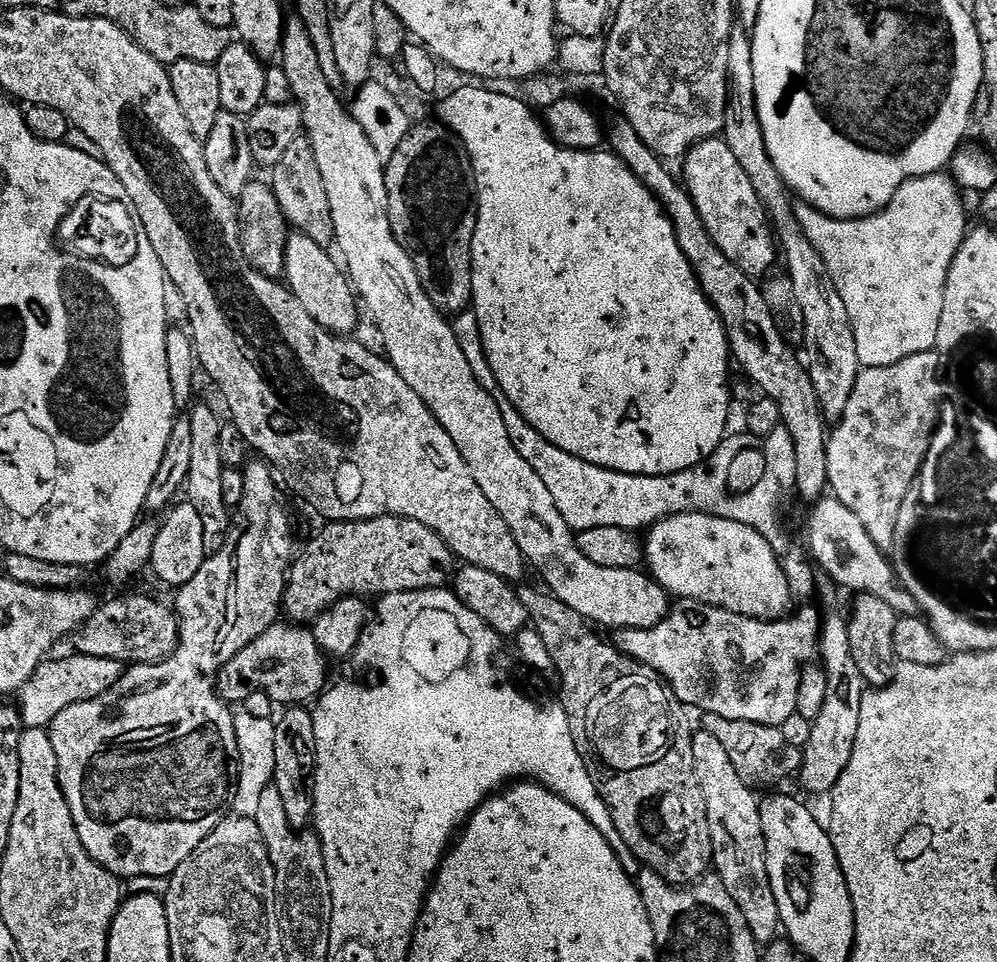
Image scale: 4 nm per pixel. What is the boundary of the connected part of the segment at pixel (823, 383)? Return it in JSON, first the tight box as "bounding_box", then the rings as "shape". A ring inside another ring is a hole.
{"bounding_box":[722,30,861,426],"shape":[[[740,30],[733,31],[730,42],[729,65],[727,66],[727,114],[724,119],[724,130],[722,139],[734,153],[734,158],[742,165],[750,184],[755,193],[758,194],[759,201],[768,214],[769,223],[773,226],[773,233],[777,239],[777,245],[781,252],[783,261],[786,260],[788,272],[786,278],[791,282],[792,299],[802,310],[804,319],[804,342],[802,345],[803,355],[806,357],[806,367],[810,374],[810,382],[814,382],[814,390],[818,394],[820,409],[825,421],[834,426],[846,414],[846,402],[850,402],[850,394],[854,394],[854,382],[858,378],[861,364],[858,358],[857,343],[854,336],[854,327],[851,325],[850,315],[847,314],[845,303],[842,302],[842,294],[838,294],[838,286],[834,286],[834,280],[830,277],[830,272],[826,264],[822,262],[821,256],[810,240],[802,232],[802,226],[798,225],[794,215],[794,200],[787,184],[778,174],[777,167],[766,150],[765,135],[762,133],[761,119],[757,112],[757,94],[754,91],[754,54],[752,53],[752,37],[740,33]]]}

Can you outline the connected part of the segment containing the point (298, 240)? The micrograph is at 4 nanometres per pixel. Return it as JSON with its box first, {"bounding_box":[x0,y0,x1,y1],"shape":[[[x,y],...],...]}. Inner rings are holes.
{"bounding_box":[285,233,361,337],"shape":[[[291,233],[285,250],[285,281],[292,293],[306,306],[306,314],[314,318],[327,332],[335,332],[337,336],[351,337],[360,320],[361,309],[358,297],[341,265],[322,247],[308,236]],[[356,304],[357,308],[356,309]]]}

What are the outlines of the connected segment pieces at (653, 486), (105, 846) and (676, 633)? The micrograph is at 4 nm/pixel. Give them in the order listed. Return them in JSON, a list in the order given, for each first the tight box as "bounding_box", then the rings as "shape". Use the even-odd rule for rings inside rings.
[{"bounding_box":[500,403,798,544],"shape":[[[501,403],[500,409],[506,418],[514,450],[518,450],[518,454],[522,454],[522,458],[526,458],[526,462],[530,462],[534,470],[538,470],[538,478],[546,482],[546,490],[550,490],[554,506],[558,506],[562,518],[566,518],[573,533],[594,530],[598,526],[644,530],[668,516],[704,512],[708,516],[722,516],[726,520],[749,524],[751,528],[773,524],[784,543],[788,544],[792,540],[787,526],[784,525],[784,503],[787,502],[788,495],[796,492],[798,474],[794,459],[794,438],[790,438],[790,430],[782,426],[776,428],[774,434],[765,437],[749,432],[729,433],[710,458],[690,470],[665,476],[635,476],[582,462],[582,458],[574,458],[566,454],[566,450],[558,450],[558,446],[546,442],[546,438],[542,438],[542,434],[538,434],[534,426],[524,421],[512,404]],[[752,449],[762,450],[766,458],[766,475],[762,477],[762,482],[758,482],[755,491],[757,498],[764,498],[758,499],[754,506],[742,506],[737,495],[730,495],[730,469],[743,450]]]},{"bounding_box":[48,462,294,878],"shape":[[[252,462],[243,469],[244,493],[242,502],[234,509],[230,520],[228,535],[224,537],[224,545],[219,552],[211,553],[205,559],[202,570],[190,578],[190,582],[179,585],[174,603],[176,619],[180,622],[180,645],[172,656],[167,656],[160,664],[134,664],[125,671],[124,676],[106,694],[98,698],[90,698],[81,704],[66,706],[58,718],[54,718],[48,728],[50,742],[54,742],[54,754],[58,754],[58,768],[60,770],[60,785],[64,791],[66,802],[70,806],[70,814],[74,818],[74,826],[78,830],[78,838],[82,838],[82,846],[101,866],[117,878],[131,878],[134,876],[163,876],[171,877],[172,873],[194,854],[194,850],[203,840],[214,831],[218,825],[228,819],[233,811],[233,800],[236,787],[239,784],[240,758],[238,738],[235,737],[235,715],[233,709],[224,701],[218,691],[218,677],[220,671],[258,634],[265,632],[271,624],[277,623],[282,616],[284,604],[284,589],[294,560],[292,552],[292,520],[288,517],[288,508],[280,497],[281,485],[274,475],[273,469],[264,462]]]},{"bounding_box":[614,600,820,728],"shape":[[[680,600],[677,605],[677,608],[675,605],[675,607],[669,611],[668,617],[660,622],[658,626],[647,628],[646,630],[619,629],[619,631],[615,633],[616,637],[614,637],[616,647],[626,653],[630,658],[634,658],[638,662],[650,666],[666,681],[668,687],[672,689],[672,693],[675,694],[677,701],[679,701],[681,705],[689,704],[690,707],[697,708],[700,714],[718,714],[722,718],[730,718],[738,722],[754,722],[762,726],[770,726],[771,728],[779,728],[782,722],[786,722],[786,718],[796,715],[800,674],[804,671],[805,667],[811,665],[818,656],[820,625],[817,617],[793,615],[791,618],[785,618],[783,620],[756,620],[754,618],[739,616],[733,612],[727,612],[724,608],[715,608],[709,604],[697,604],[695,600]]]}]

